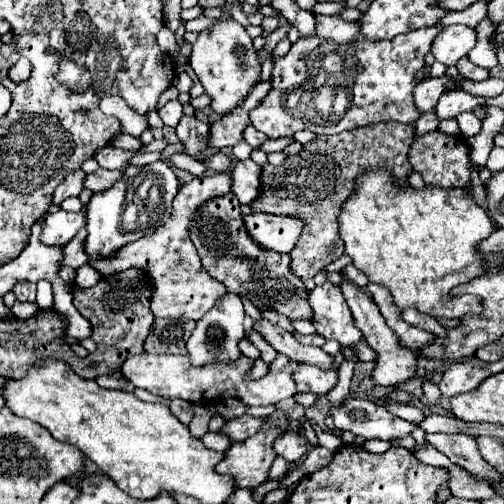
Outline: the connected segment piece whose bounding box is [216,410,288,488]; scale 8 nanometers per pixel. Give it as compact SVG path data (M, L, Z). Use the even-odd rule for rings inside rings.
M282 410L274 412L272 416L282 418L282 426L278 426L278 430L260 430L244 442L234 442L224 454L224 460L216 466L220 474L230 474L236 478L236 488L256 488L268 480L268 470L276 456L272 442L284 432L288 420L286 412Z

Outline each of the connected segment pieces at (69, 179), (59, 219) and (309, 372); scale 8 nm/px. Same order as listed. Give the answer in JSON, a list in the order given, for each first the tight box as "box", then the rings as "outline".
[{"box":[54,170,86,204],"outline":[[[76,170],[68,174],[64,182],[54,190],[54,204],[64,202],[68,196],[80,196],[80,192],[84,190],[84,178],[86,178],[84,170]]]},{"box":[40,210,84,246],"outline":[[[58,210],[54,214],[44,216],[40,242],[46,246],[66,246],[80,226],[84,226],[82,212],[66,212]]]},{"box":[294,366,338,396],"outline":[[[302,366],[298,368],[298,374],[294,374],[298,392],[312,392],[318,396],[324,396],[338,384],[336,370],[318,370],[316,366]]]}]

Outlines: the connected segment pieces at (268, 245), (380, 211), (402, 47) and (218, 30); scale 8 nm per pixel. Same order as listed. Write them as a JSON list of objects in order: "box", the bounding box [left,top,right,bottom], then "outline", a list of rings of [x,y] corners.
[{"box":[242,212,304,252],"outline":[[[252,212],[242,218],[246,222],[246,230],[250,230],[250,236],[262,248],[276,252],[290,252],[296,246],[304,228],[304,220],[294,216]]]},{"box":[338,172,494,318],"outline":[[[366,172],[366,176],[358,180],[356,194],[348,198],[338,220],[340,236],[352,264],[364,272],[370,282],[384,286],[392,294],[394,306],[400,310],[416,308],[432,318],[464,318],[482,314],[482,300],[478,296],[450,296],[454,286],[488,272],[488,260],[482,256],[478,246],[494,232],[494,224],[488,214],[470,196],[464,196],[460,188],[438,190],[424,186],[422,190],[414,190],[408,186],[402,190],[394,184],[390,172]]]},{"box":[250,16,442,138],"outline":[[[340,16],[316,18],[318,34],[314,38],[300,38],[286,56],[274,58],[274,86],[266,102],[250,112],[252,126],[268,138],[282,138],[298,130],[334,136],[378,122],[416,122],[418,112],[412,98],[412,80],[424,66],[422,60],[442,28],[432,26],[398,34],[398,38],[386,42],[366,42],[358,30],[358,22],[346,22]]]},{"box":[190,22,260,116],"outline":[[[220,22],[208,30],[202,30],[192,46],[190,66],[204,86],[204,92],[212,98],[210,108],[214,114],[224,116],[232,112],[252,90],[260,78],[258,52],[252,46],[252,38],[238,22]]]}]

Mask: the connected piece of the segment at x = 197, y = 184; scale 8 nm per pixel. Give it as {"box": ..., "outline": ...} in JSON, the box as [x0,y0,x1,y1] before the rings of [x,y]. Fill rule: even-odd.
{"box":[94,174,232,320],"outline":[[[206,174],[196,176],[192,182],[184,184],[172,204],[172,214],[154,232],[142,236],[140,240],[132,242],[130,246],[124,246],[118,252],[118,258],[114,262],[94,262],[94,268],[100,274],[114,276],[124,272],[126,268],[140,268],[152,282],[152,296],[150,296],[150,310],[154,318],[188,318],[188,320],[200,320],[224,294],[226,288],[206,274],[204,266],[200,264],[200,258],[194,250],[194,244],[190,242],[190,222],[196,216],[196,212],[210,202],[212,198],[224,196],[230,192],[232,178],[230,174]],[[220,284],[220,292],[212,286]]]}

